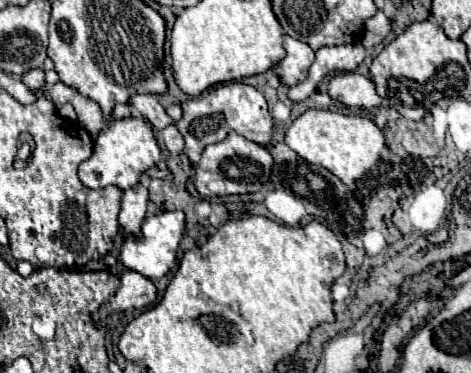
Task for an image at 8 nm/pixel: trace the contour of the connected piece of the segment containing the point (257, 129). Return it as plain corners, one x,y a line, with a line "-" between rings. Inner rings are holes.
240,81
216,85
210,89
212,89
212,93
206,91
200,97
184,101
182,103
184,115
176,123
176,127
180,129
180,133
186,141
184,153
188,155
188,159
192,163
198,163
206,145
222,141
228,131
236,131
238,135
242,135
248,141
254,141
258,145
268,145
270,135
272,135
272,115
268,111
268,105
266,105
266,99
262,97
262,93
258,93
252,85
246,85

